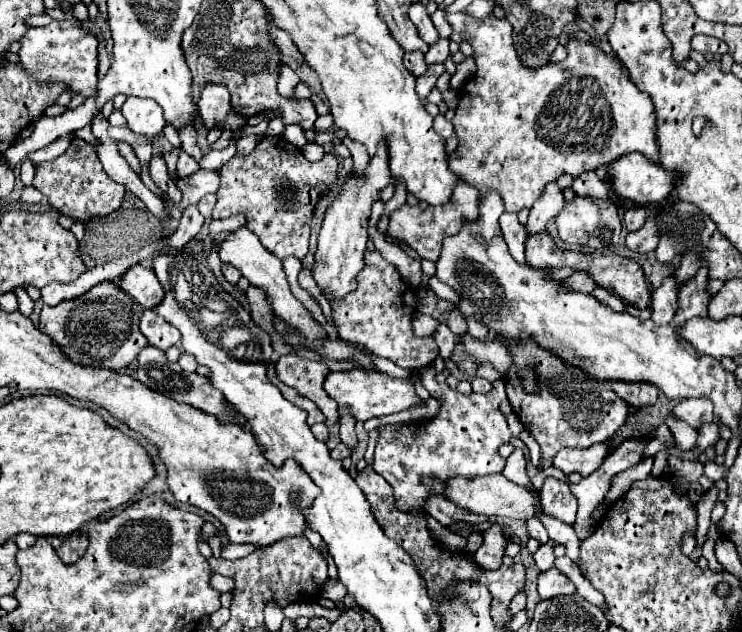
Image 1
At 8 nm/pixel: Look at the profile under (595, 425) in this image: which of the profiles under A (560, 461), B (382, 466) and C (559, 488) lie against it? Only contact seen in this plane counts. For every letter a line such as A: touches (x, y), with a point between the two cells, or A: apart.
A: touches (578, 448)
B: touches (504, 389)
C: apart

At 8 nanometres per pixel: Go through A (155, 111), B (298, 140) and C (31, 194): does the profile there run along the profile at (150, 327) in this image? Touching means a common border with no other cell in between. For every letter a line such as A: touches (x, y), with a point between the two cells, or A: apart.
A: apart
B: apart
C: apart

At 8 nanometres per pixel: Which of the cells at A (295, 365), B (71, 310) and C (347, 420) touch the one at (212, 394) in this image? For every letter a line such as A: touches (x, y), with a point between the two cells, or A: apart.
A: apart
B: touches (140, 353)
C: apart

